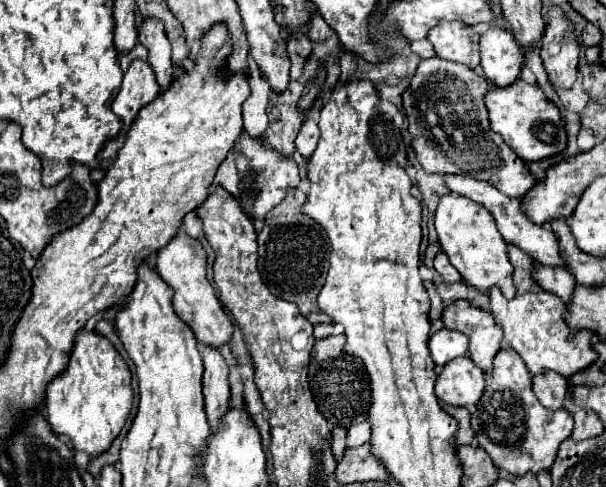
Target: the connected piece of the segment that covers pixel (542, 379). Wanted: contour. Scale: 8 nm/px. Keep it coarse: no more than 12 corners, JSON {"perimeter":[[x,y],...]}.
{"perimeter":[[533,374],[533,392],[547,408],[561,408],[567,380]]}

